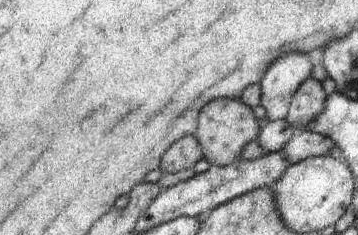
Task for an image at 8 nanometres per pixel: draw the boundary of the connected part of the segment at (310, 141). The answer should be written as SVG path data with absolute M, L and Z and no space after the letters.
M295 131L287 144L281 148L287 164L293 165L305 158L328 156L333 149L329 137L307 131Z

